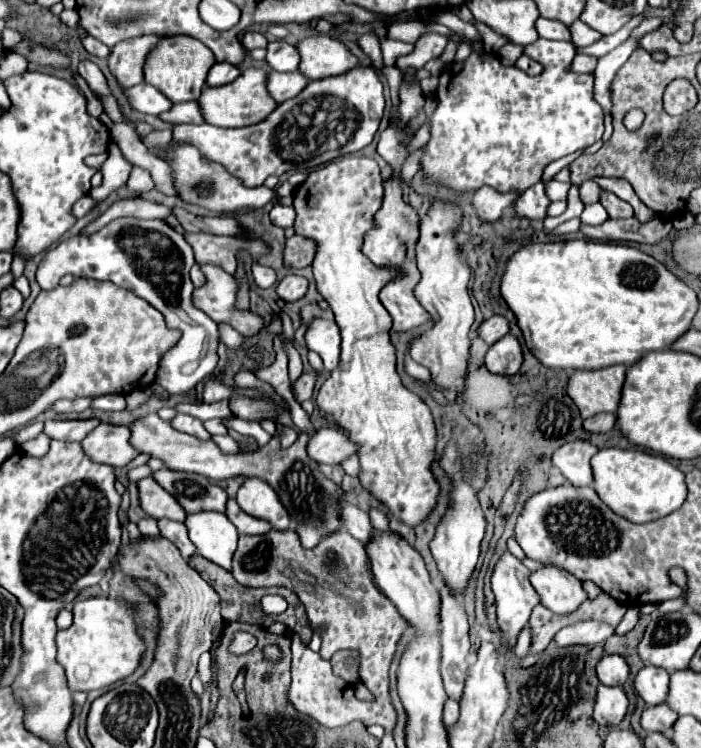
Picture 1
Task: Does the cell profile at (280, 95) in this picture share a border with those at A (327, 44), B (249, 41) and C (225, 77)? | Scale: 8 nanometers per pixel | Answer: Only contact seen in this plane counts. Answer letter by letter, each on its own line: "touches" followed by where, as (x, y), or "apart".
A: touches (301, 75)
B: apart
C: apart

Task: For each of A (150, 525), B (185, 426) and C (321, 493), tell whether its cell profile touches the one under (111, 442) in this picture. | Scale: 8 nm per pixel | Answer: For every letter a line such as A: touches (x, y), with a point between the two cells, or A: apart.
A: apart
B: apart
C: touches (130, 439)

